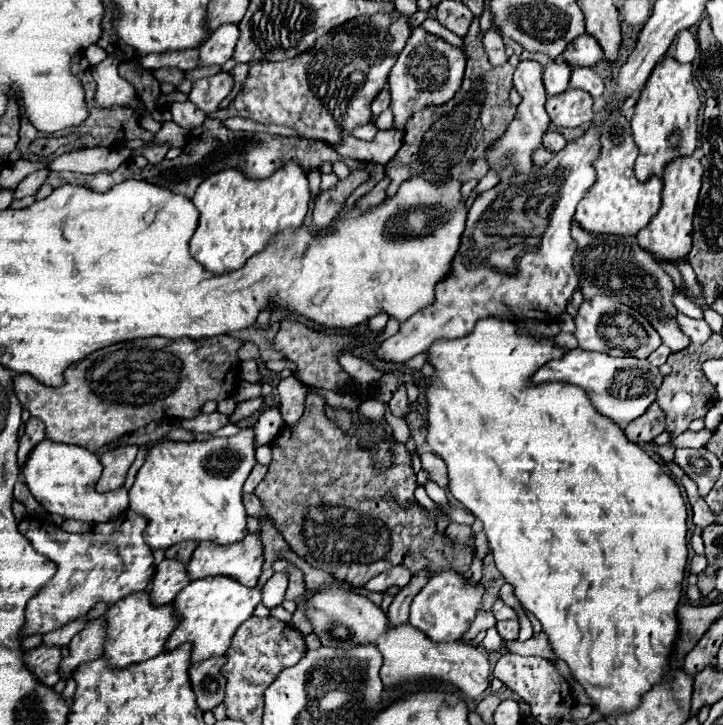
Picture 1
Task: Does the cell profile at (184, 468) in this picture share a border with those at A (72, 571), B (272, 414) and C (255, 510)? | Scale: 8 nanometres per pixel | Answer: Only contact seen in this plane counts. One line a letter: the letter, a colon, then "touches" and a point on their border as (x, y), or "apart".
A: touches (144, 529)
B: touches (253, 435)
C: touches (243, 505)

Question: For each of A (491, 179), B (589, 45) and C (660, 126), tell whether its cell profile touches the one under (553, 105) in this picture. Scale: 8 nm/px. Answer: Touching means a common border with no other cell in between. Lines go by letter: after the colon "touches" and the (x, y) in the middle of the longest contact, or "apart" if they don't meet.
A: apart
B: apart
C: apart

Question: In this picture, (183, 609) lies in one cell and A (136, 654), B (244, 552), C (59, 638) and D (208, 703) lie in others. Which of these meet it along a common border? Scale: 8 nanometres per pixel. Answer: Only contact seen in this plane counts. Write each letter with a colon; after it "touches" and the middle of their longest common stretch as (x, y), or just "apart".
A: touches (175, 628)
B: touches (228, 576)
C: apart
D: touches (208, 658)

